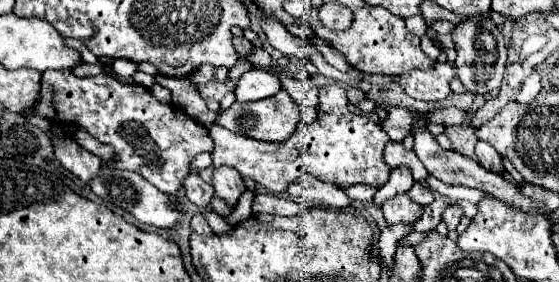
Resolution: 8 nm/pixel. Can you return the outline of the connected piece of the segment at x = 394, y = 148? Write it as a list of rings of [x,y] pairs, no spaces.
[[[393,140],[387,142],[387,146],[385,146],[385,162],[389,162],[391,168],[409,166],[409,170],[413,170],[413,178],[417,182],[425,182],[425,178],[429,176],[429,172],[425,170],[425,166],[417,158],[417,154],[413,154],[413,150],[407,150],[401,142],[393,142]]]

